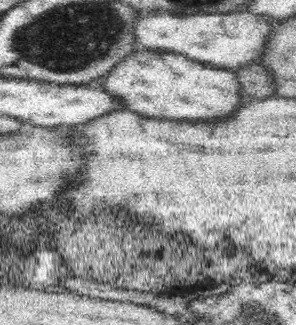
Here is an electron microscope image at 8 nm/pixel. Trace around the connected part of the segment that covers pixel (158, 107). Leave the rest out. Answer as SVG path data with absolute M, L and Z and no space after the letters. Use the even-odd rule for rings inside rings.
M144 49L128 55L112 69L108 77L93 81L103 85L115 97L125 99L127 110L158 120L212 121L228 120L238 113L244 103L243 83L232 70L212 68L181 54Z

